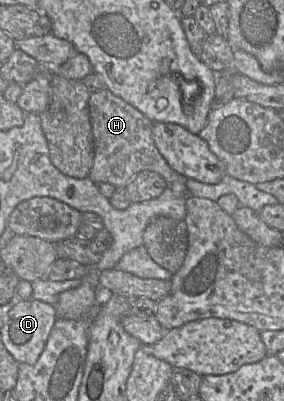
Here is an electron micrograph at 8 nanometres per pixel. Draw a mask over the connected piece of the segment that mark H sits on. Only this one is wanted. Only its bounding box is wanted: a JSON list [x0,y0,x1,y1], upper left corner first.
[88,88,185,187]

